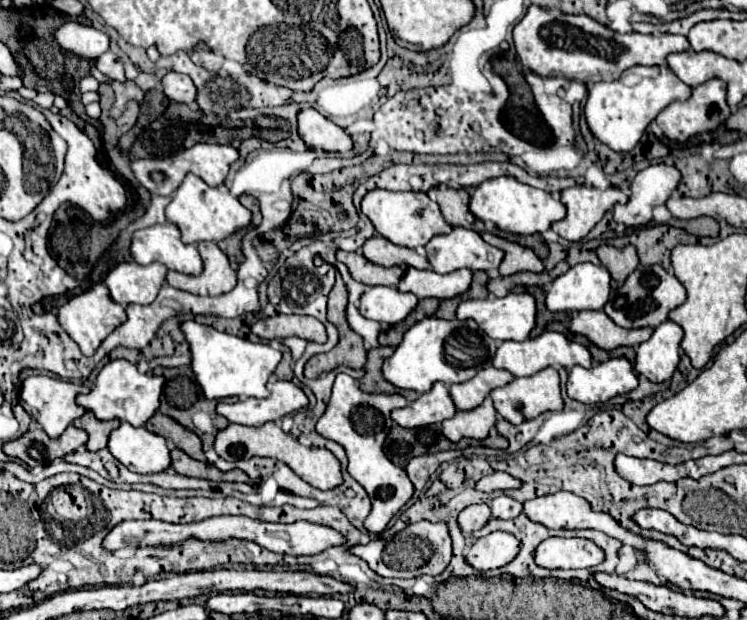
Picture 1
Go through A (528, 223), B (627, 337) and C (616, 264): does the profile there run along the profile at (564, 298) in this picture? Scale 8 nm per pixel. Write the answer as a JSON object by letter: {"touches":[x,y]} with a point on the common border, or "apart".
{"A":"apart","B":{"touches":[588,309]},"C":{"touches":[609,274]}}

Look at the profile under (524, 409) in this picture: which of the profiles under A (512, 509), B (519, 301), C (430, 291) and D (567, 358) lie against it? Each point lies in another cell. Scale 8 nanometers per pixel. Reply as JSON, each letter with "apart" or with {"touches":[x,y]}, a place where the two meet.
{"A":"apart","B":"apart","C":"apart","D":{"touches":[537,371]}}

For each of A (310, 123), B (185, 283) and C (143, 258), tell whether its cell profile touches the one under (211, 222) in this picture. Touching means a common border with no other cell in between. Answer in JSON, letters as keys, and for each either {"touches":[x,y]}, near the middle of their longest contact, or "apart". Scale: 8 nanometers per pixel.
{"A":"apart","B":{"touches":[207,241]},"C":{"touches":[180,234]}}

